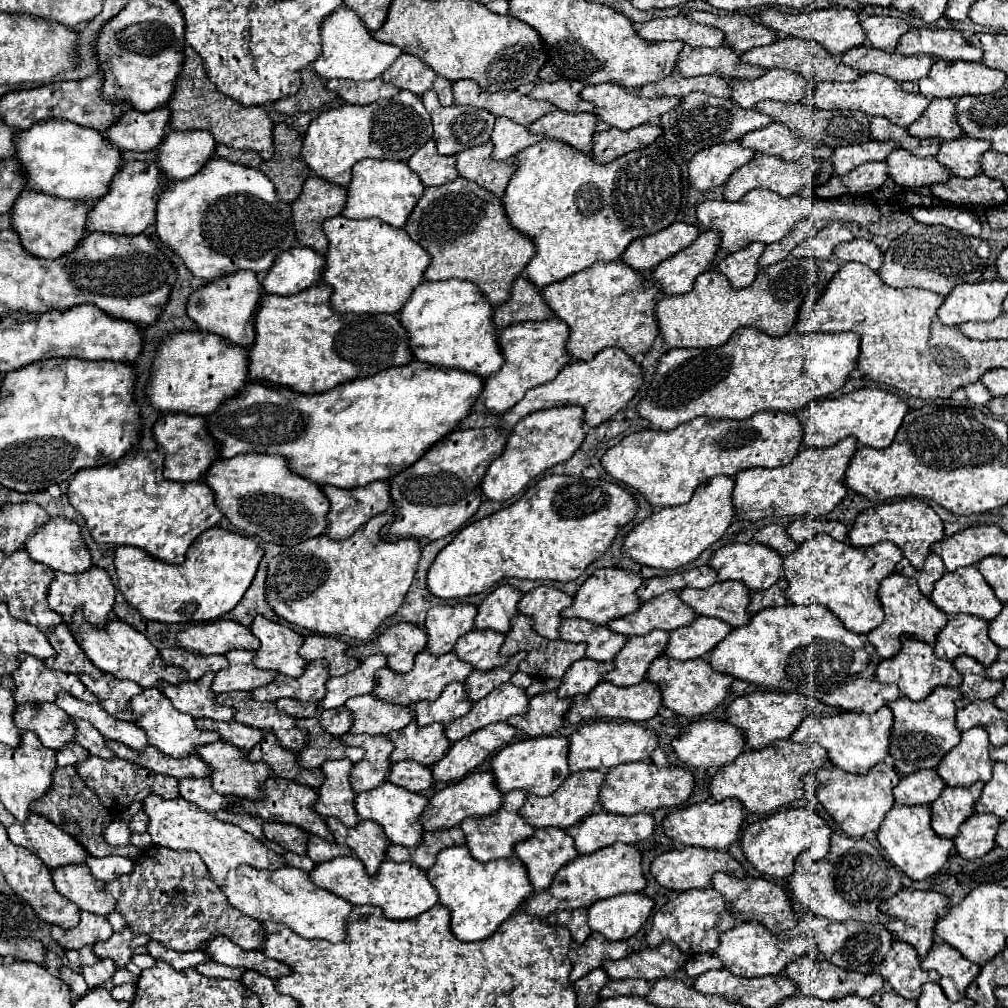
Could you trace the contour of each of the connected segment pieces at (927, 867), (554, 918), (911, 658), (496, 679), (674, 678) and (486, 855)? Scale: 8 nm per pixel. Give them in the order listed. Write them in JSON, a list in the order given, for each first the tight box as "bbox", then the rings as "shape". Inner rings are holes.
[{"bbox":[876,805,954,881],"shape":[[[894,805],[886,819],[882,821],[878,833],[876,833],[878,843],[884,847],[892,863],[912,881],[924,881],[930,875],[938,873],[942,865],[946,863],[954,843],[950,839],[938,837],[932,827],[930,827],[930,807],[928,805]]]},{"bbox":[546,909,590,943],"shape":[[[574,909],[574,911],[556,911],[556,913],[550,913],[550,915],[546,917],[546,923],[566,927],[576,943],[582,943],[582,941],[590,935],[590,927],[588,927],[588,911],[586,911],[586,909]]]},{"bbox":[876,635,962,701],"shape":[[[902,635],[902,649],[886,661],[880,661],[876,669],[876,679],[880,683],[894,683],[900,687],[900,691],[912,699],[912,701],[922,701],[926,699],[936,687],[946,685],[946,687],[958,687],[962,683],[962,675],[952,667],[950,661],[936,659],[932,647],[928,643],[920,643],[910,635]]]},{"bbox":[464,653,524,703],"shape":[[[516,653],[514,657],[510,657],[510,661],[504,667],[498,667],[498,669],[486,671],[486,673],[484,671],[472,671],[468,675],[468,679],[464,681],[468,699],[472,699],[472,703],[476,703],[476,701],[484,699],[492,689],[510,681],[510,677],[518,671],[518,663],[522,659],[524,659],[524,653]]]},{"bbox":[646,655,732,717],"shape":[[[660,655],[658,659],[652,661],[652,665],[648,667],[646,679],[660,687],[662,705],[684,717],[698,717],[698,715],[710,713],[714,707],[718,707],[724,701],[724,697],[728,695],[728,687],[732,683],[730,675],[712,671],[710,663],[704,659],[674,661],[666,655]]]},{"bbox":[460,791,534,861],"shape":[[[510,791],[504,795],[504,801],[502,801],[502,807],[492,813],[492,815],[486,815],[486,817],[468,817],[460,823],[460,829],[466,837],[466,847],[470,851],[470,855],[476,859],[476,861],[492,861],[492,859],[506,859],[506,857],[512,857],[514,851],[514,843],[522,841],[522,839],[528,839],[532,833],[534,833],[534,827],[530,827],[520,815],[520,807],[524,805],[526,801],[526,793],[524,791]]]}]

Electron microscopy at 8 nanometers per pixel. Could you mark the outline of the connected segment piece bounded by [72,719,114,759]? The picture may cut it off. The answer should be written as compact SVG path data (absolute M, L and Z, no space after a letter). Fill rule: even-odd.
M72 719L74 727L76 727L76 741L90 753L90 755L98 755L102 759L114 759L114 753L106 747L104 743L104 737L88 723L88 721L82 721L82 719Z

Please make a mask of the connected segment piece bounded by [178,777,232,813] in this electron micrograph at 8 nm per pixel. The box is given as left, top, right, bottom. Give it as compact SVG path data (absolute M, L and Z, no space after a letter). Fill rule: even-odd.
M180 779L178 781L180 787L180 797L184 797L186 801L198 805L202 811L214 813L220 811L222 807L228 807L232 803L232 797L224 797L220 793L216 793L210 785L210 779Z

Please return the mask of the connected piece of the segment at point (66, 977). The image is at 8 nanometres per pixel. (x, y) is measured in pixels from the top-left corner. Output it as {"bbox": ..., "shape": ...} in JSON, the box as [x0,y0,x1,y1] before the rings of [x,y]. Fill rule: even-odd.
{"bbox":[58,965,88,997],"shape":[[[62,965],[62,967],[58,969],[58,973],[60,973],[60,979],[70,987],[70,991],[72,991],[74,997],[82,997],[82,995],[88,991],[88,985],[86,985],[86,981],[82,979],[80,973],[72,971],[72,969],[66,967],[66,965]]]}

